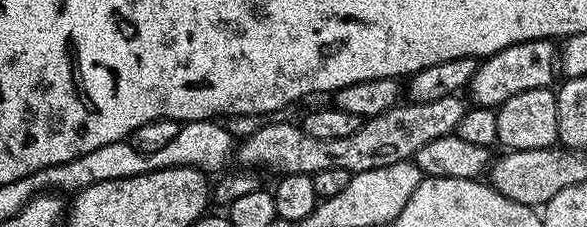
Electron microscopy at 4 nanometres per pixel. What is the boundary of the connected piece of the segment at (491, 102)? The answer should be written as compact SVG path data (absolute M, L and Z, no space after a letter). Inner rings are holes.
M552 39L528 40L507 46L493 56L486 56L477 65L477 73L467 89L473 95L472 103L483 108L497 108L506 104L523 90L550 87L559 76L559 48ZM554 44L554 45L553 45Z

